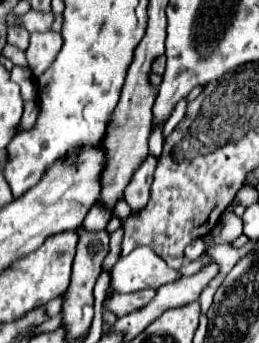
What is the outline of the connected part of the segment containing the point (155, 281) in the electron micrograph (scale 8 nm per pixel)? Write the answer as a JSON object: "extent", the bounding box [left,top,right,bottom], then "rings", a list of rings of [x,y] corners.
{"extent":[111,248,179,292],"rings":[[[135,248],[129,256],[121,256],[111,272],[111,286],[117,292],[139,292],[145,288],[157,290],[163,284],[177,282],[179,270],[169,268],[151,248]]]}

